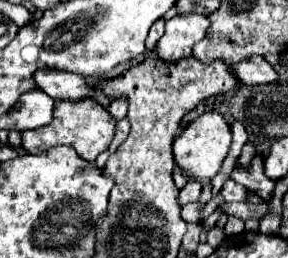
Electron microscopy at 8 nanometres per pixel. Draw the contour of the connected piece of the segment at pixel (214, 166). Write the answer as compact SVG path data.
M205 112L203 116L195 118L189 128L185 128L181 132L181 136L175 138L173 142L173 156L175 156L175 164L189 176L189 178L197 178L197 180L213 180L219 170L221 164L229 152L229 144L231 144L231 128L225 122L225 118L221 114L215 112Z

